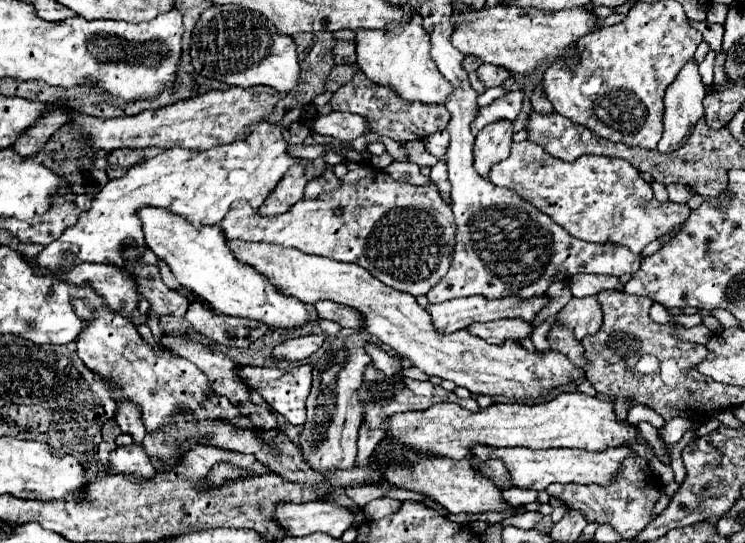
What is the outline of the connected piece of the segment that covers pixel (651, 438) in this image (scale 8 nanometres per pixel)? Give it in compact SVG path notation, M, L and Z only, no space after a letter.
M640 422L640 424L638 424L638 432L640 432L640 434L642 434L642 438L644 438L652 448L654 448L656 456L660 456L660 460L662 460L662 462L670 464L670 458L668 458L666 446L664 446L664 442L660 440L658 430L656 430L652 424L648 424L648 422Z

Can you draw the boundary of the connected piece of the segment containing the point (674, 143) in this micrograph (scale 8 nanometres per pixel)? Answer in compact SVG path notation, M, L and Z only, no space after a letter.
M692 58L682 66L676 80L666 88L666 96L664 96L664 106L666 106L666 110L664 110L664 136L658 142L660 152L672 152L686 142L686 138L692 134L692 128L698 122L698 118L704 116L704 104L702 104L704 96L706 96L706 92L704 92L704 82L698 74L698 62Z

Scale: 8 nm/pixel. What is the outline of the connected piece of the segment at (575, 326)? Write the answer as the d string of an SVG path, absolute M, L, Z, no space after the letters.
M596 296L572 298L558 314L556 324L562 324L572 330L574 338L580 342L586 336L598 332L603 324L603 312L598 306Z

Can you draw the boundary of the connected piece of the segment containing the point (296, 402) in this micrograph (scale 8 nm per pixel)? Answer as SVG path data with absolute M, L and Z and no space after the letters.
M304 362L300 366L282 370L282 368L266 368L266 366L242 366L240 378L250 384L250 388L258 390L266 404L284 416L290 424L304 424L306 420L306 398L312 386L312 364Z

